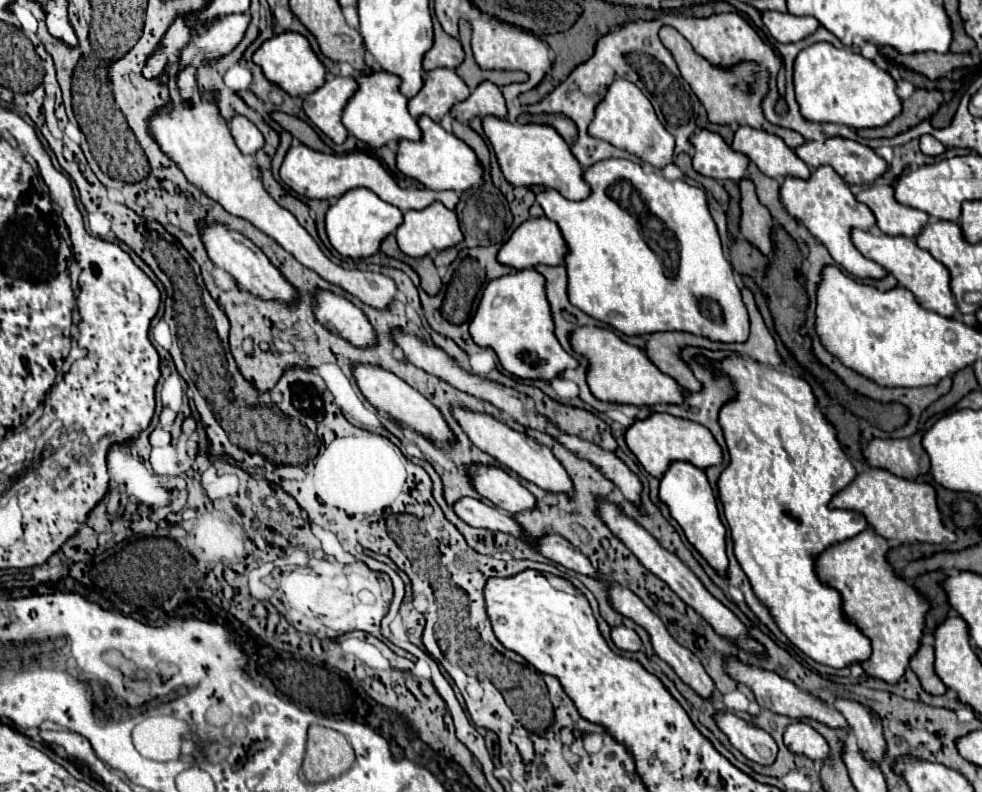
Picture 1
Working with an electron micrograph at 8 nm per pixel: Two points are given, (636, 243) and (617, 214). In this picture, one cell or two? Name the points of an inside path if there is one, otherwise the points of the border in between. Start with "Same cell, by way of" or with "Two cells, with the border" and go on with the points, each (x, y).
Same cell, by way of (629, 248), (620, 238)

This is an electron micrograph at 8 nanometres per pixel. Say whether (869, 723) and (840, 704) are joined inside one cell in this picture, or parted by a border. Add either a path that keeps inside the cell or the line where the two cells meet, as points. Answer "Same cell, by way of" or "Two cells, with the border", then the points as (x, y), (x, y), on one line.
Same cell, by way of (855, 712)

